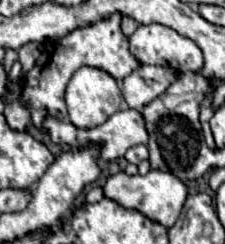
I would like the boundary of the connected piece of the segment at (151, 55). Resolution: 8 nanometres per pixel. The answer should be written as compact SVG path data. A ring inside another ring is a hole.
M162 24L138 26L130 36L130 52L140 64L154 64L182 72L198 72L204 66L202 50L188 38Z

